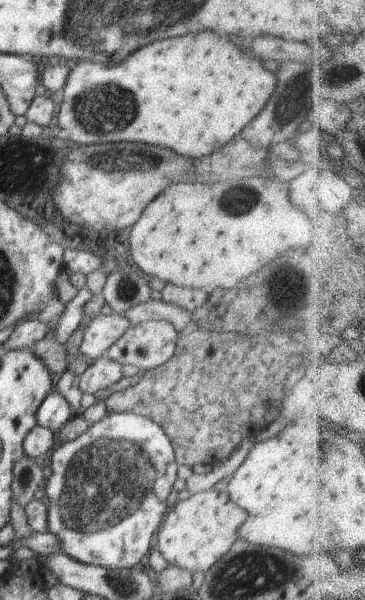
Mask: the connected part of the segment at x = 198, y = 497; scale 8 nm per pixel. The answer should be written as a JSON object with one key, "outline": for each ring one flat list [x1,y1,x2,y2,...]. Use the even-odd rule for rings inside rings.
{"outline":[[213,488,191,494,186,500,178,500,175,506,166,512,155,535,155,548,168,561,168,565,181,567,192,573,196,571,206,573,239,539,237,529,245,521,245,517,247,511,231,503,227,493,221,493]]}

